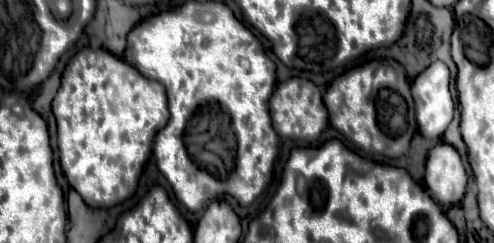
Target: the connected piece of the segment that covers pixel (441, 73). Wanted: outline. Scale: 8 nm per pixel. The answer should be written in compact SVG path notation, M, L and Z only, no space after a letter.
M433 61L429 69L419 73L411 83L419 131L425 137L439 141L453 119L455 103L449 91L449 67L443 61Z

